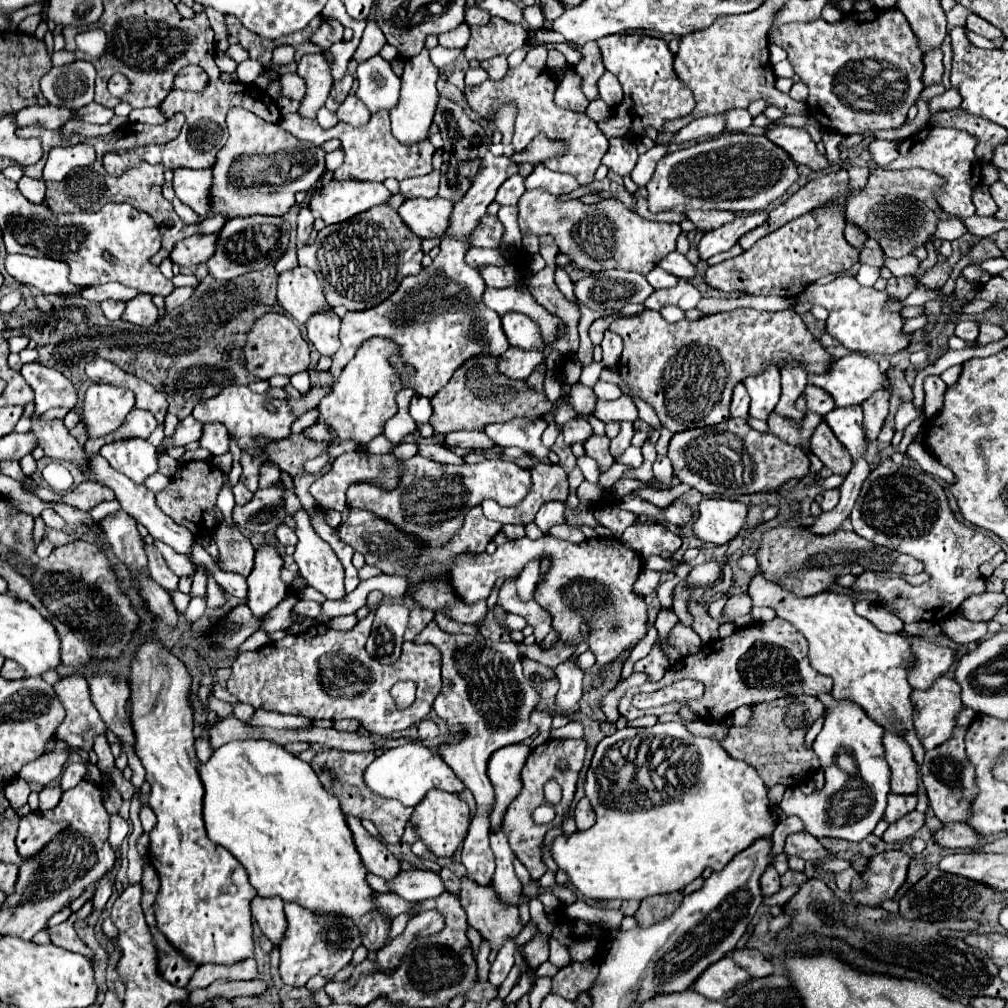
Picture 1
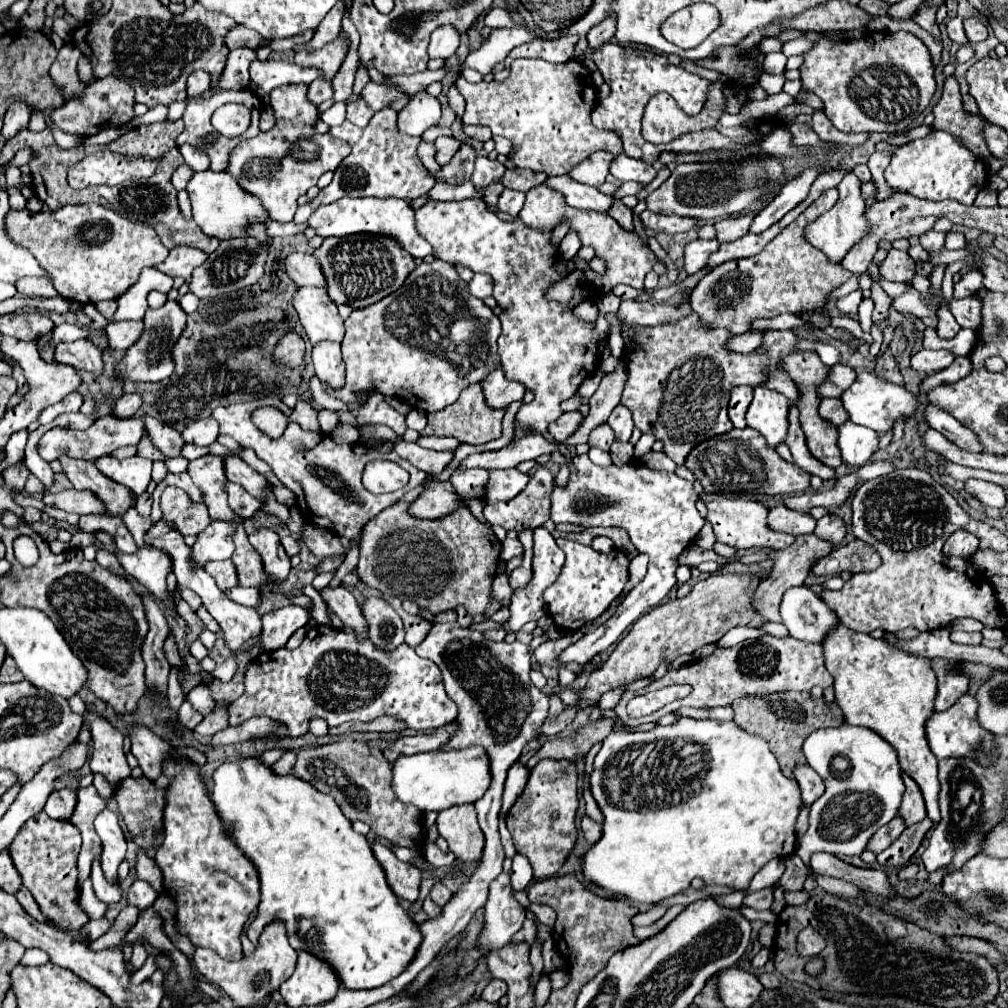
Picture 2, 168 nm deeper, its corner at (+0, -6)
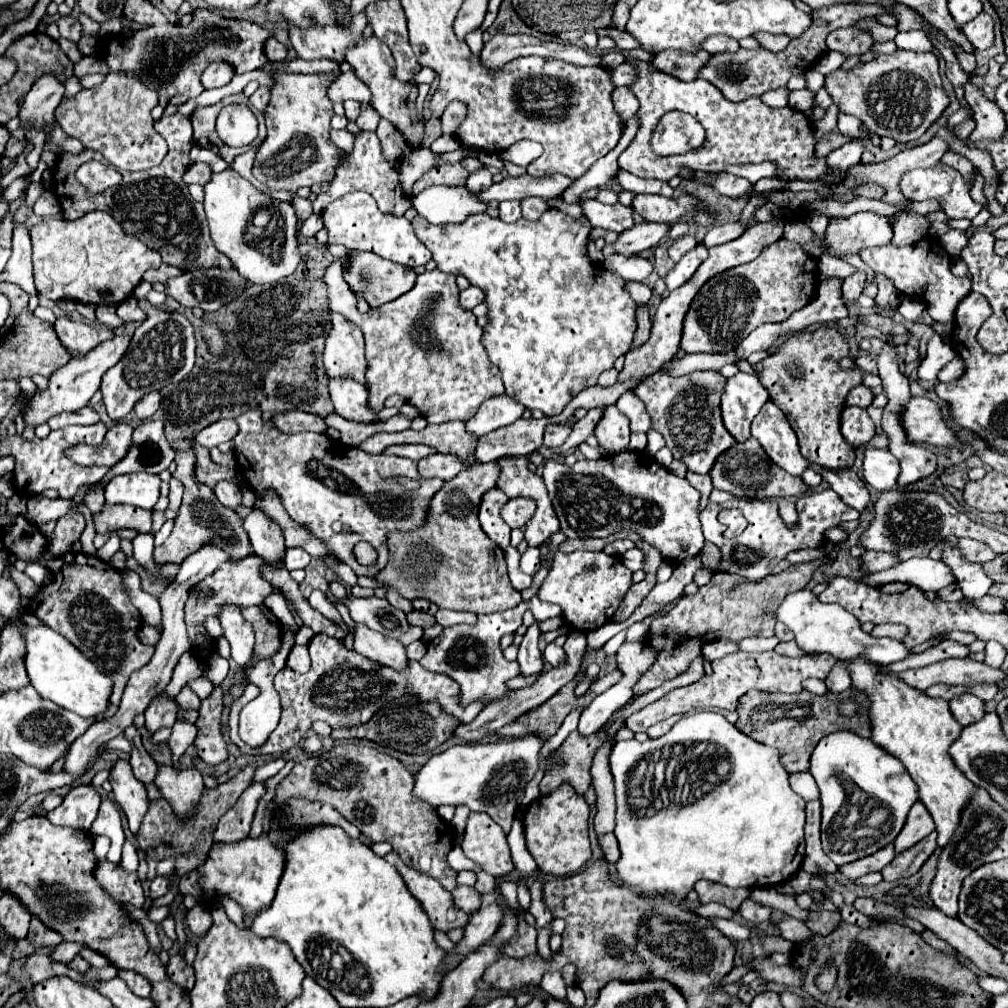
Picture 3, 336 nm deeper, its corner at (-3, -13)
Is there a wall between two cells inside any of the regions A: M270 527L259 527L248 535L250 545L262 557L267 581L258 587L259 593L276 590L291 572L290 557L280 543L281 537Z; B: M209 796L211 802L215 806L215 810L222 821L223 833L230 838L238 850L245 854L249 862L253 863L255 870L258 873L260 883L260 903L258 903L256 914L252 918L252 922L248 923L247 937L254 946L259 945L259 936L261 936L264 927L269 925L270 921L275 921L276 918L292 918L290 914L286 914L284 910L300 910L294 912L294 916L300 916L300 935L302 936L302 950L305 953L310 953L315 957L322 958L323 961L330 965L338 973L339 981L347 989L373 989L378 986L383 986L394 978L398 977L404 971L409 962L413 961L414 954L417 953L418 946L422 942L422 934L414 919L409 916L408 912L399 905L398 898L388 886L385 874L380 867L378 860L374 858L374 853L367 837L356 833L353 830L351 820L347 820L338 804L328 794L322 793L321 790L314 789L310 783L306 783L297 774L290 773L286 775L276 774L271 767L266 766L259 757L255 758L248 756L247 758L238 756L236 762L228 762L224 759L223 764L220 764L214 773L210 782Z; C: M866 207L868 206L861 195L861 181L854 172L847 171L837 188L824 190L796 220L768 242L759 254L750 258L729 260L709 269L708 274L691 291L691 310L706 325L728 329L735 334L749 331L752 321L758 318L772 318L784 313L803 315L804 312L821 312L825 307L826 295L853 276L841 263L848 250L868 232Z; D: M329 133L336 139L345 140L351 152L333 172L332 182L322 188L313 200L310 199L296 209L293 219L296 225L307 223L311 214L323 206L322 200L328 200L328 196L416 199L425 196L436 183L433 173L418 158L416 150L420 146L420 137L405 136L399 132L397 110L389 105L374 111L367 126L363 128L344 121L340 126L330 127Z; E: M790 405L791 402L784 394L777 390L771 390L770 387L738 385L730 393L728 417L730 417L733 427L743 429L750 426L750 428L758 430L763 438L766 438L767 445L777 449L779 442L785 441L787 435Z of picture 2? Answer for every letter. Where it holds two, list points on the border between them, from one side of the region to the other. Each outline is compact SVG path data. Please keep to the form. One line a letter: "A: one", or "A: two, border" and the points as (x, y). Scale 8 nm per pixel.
A: one
B: one
C: two, border (837, 188), (838, 197), (833, 205), (804, 230), (804, 236), (831, 261), (840, 263)
D: one
E: two, border (753, 387), (750, 403), (744, 417), (747, 425)

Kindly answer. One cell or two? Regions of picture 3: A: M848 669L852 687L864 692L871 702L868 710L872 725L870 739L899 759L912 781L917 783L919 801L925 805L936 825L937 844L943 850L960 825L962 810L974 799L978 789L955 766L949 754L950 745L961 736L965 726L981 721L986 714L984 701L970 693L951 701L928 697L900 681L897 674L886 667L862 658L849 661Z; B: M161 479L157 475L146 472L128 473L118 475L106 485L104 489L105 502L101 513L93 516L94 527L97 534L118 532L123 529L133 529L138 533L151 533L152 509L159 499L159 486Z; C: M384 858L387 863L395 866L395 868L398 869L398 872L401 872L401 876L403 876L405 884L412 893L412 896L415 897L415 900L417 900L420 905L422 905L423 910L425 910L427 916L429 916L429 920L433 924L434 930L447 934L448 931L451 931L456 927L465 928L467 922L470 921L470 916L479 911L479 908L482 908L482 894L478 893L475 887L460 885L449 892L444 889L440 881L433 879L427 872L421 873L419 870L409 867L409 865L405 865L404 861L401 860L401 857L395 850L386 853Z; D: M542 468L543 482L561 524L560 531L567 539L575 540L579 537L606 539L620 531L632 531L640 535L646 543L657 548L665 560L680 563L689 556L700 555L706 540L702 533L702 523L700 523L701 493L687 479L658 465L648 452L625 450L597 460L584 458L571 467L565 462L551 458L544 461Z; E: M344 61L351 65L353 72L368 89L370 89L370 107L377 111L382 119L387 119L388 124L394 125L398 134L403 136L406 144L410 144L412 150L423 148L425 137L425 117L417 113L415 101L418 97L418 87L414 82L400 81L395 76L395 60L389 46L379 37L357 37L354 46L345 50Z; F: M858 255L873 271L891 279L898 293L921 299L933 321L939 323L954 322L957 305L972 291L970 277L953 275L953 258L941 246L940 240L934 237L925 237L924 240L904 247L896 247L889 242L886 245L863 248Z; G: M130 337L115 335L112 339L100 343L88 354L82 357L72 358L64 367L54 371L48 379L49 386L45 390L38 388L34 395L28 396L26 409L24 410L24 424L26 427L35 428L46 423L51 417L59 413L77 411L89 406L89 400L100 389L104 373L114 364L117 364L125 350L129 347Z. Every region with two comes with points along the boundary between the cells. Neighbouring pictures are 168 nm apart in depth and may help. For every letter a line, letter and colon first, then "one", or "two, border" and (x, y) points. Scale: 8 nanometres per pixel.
A: two, border (948, 701), (952, 716), (964, 727)
B: two, border (104, 505), (118, 503), (133, 504), (151, 511)
C: two, border (451, 892), (453, 902), (470, 915)
D: one
E: one
F: one
G: one

